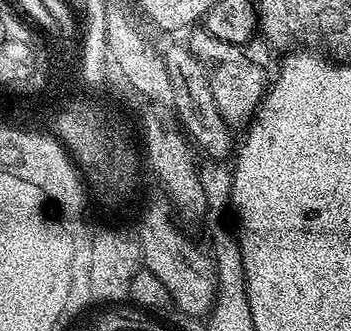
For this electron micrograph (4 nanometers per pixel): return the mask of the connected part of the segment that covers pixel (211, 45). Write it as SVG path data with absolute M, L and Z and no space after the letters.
M195 29L190 32L191 41L189 48L192 54L204 64L210 74L213 98L216 101L217 109L226 119L228 124L246 124L259 110L259 104L267 93L269 79L263 76L263 71L246 55L242 46L217 41L209 32L202 29Z

